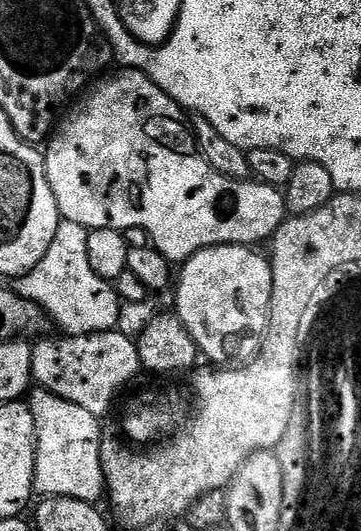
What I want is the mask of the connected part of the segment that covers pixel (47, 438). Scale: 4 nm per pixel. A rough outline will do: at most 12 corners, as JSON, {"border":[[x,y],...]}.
{"border":[[48,391],[29,399],[34,491],[100,503],[100,419]]}

